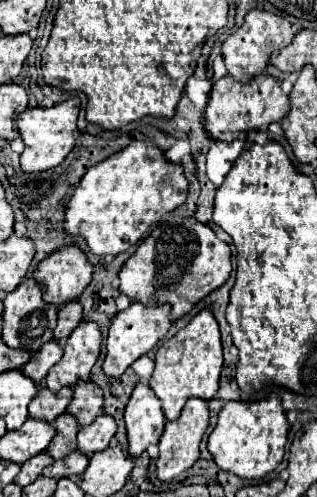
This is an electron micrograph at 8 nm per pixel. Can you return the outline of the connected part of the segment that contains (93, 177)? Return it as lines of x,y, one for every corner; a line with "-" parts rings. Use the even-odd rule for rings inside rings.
133,140
127,148
87,170
67,204
65,230
85,236
93,254
117,256
137,244
159,216
173,212
187,196
189,180
183,166
169,162
159,146
147,140

